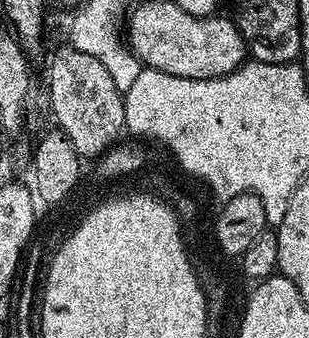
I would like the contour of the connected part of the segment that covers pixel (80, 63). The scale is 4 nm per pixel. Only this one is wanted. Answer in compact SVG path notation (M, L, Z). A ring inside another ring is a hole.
M64 45L53 57L49 67L49 105L56 119L58 129L68 137L68 141L83 159L95 159L111 149L117 137L125 129L125 103L106 67L101 61L83 53L70 45Z

